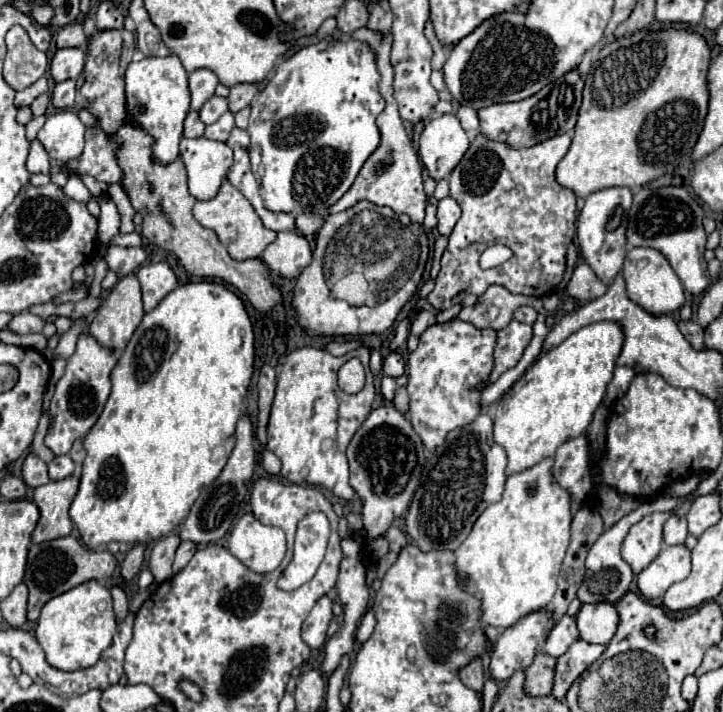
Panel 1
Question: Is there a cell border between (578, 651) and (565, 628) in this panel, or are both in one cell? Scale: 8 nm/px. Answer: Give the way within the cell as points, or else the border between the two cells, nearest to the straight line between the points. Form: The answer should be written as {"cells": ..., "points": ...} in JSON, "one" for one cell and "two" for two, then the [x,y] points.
{"cells":"two","points":[[557,659],[559,659],[563,654],[565,654],[565,652],[567,652],[569,646],[571,646],[573,642],[576,642],[579,639]]}

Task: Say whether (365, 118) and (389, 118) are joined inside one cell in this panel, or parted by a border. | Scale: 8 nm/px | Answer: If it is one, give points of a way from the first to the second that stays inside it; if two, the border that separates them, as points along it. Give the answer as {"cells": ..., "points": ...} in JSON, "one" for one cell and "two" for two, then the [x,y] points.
{"cells":"two","points":[[359,173],[367,158],[376,150],[380,142],[380,132],[376,125],[376,119],[383,112],[385,101],[379,92],[380,74],[377,64]]}

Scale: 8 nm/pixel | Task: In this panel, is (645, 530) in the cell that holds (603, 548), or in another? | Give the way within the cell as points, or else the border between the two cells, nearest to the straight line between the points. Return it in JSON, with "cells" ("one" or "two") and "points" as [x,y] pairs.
{"cells":"two","points":[[635,576],[631,567],[621,556],[622,543],[627,537],[631,526],[640,522],[649,514],[672,511]]}

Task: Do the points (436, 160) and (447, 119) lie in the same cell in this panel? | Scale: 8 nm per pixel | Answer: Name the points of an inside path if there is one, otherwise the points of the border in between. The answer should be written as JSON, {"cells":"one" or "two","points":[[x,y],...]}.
{"cells":"one","points":[[430,156]]}

